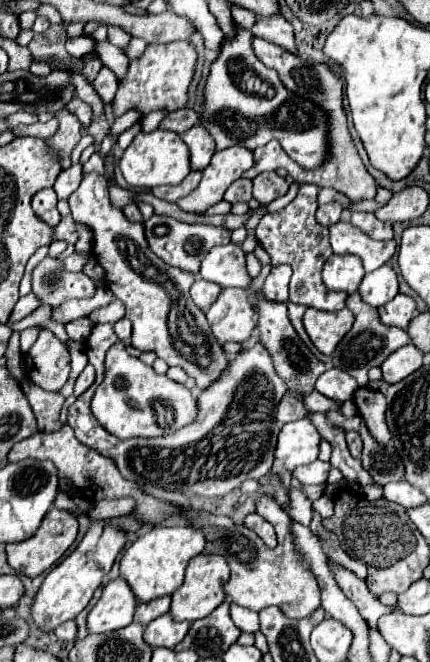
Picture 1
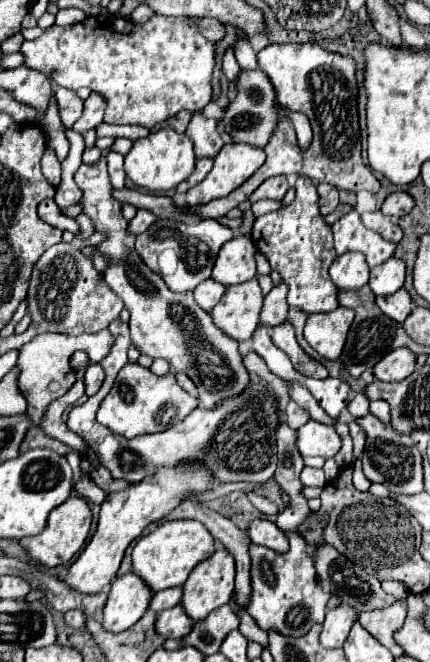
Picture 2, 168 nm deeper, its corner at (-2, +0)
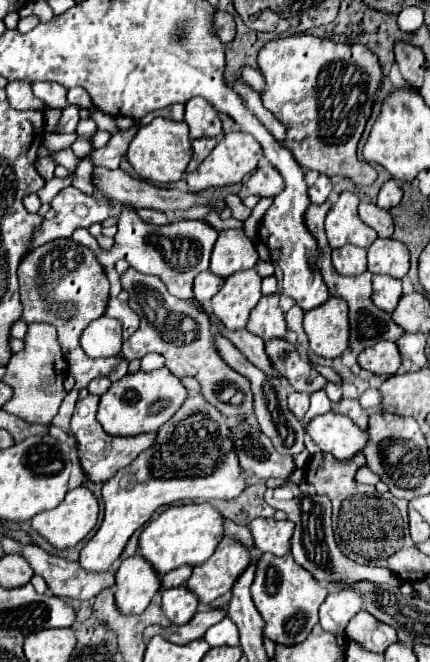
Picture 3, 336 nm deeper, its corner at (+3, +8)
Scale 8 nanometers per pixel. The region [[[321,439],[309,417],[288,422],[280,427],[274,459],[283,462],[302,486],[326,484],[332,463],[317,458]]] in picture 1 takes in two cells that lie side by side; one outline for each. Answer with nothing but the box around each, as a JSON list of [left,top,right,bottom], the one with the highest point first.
[[274,417,321,473],[292,459,331,486]]

